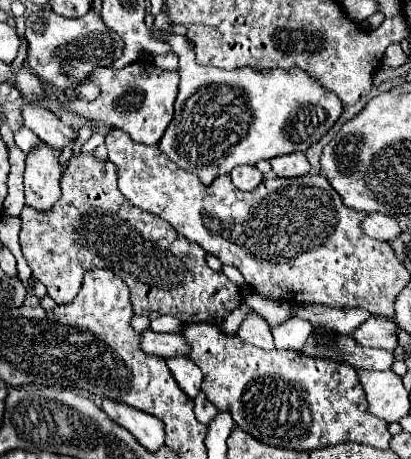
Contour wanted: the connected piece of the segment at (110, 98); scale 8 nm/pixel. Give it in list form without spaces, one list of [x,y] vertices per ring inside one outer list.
[[[136,61],[120,71],[112,71],[110,67],[96,69],[96,73],[92,75],[92,81],[102,89],[100,97],[92,103],[86,103],[84,99],[74,101],[70,105],[74,113],[98,125],[108,123],[116,129],[122,129],[134,141],[144,145],[156,145],[162,139],[166,125],[170,125],[174,117],[174,101],[176,101],[176,93],[180,85],[178,69],[166,71],[148,61]]]

